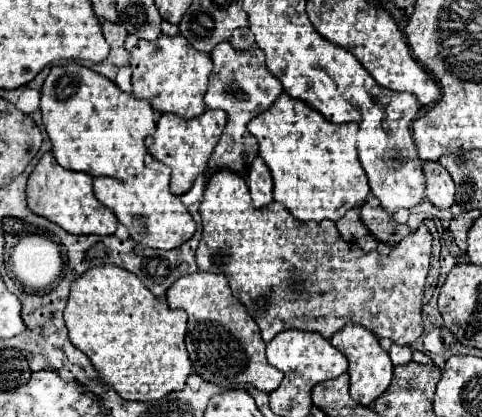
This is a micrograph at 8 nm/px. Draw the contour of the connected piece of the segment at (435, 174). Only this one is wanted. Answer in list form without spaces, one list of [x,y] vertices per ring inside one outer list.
[[[424,163],[426,175],[426,199],[440,209],[454,205],[454,181],[440,163]]]

